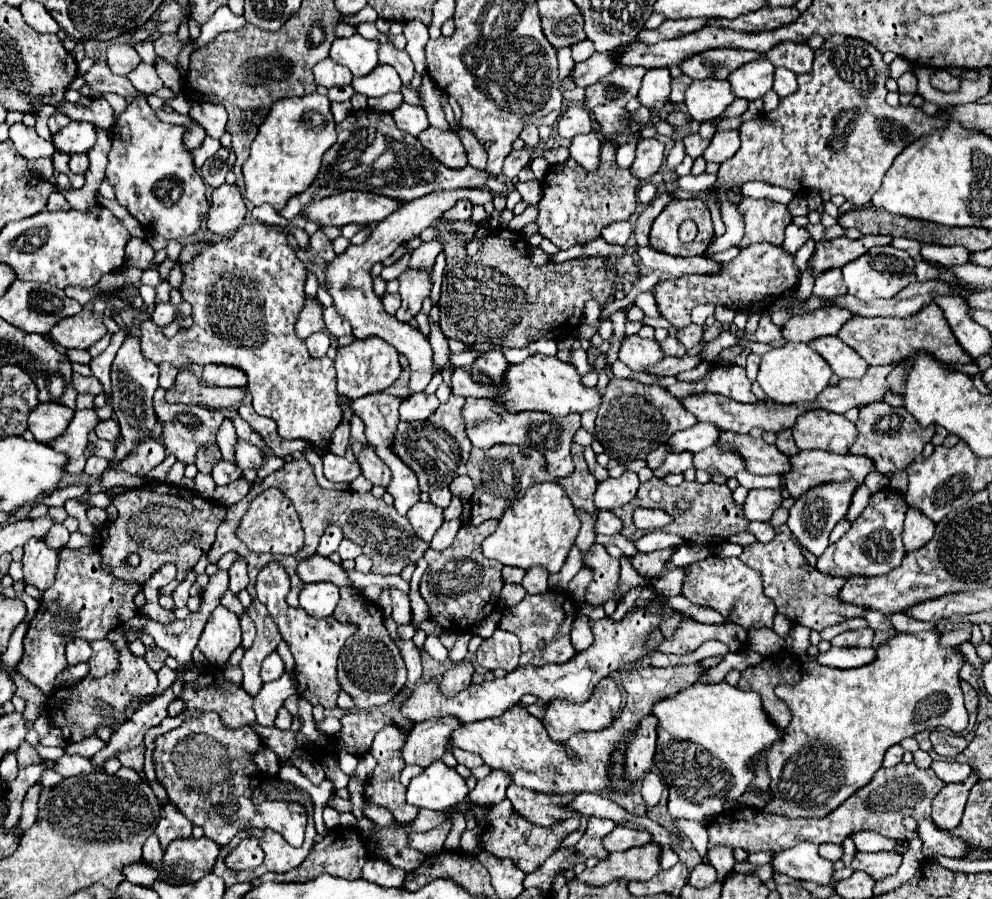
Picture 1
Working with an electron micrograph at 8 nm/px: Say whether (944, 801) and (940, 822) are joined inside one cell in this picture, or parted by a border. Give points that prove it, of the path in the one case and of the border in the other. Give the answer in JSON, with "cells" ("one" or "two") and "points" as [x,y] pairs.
{"cells":"one","points":[[946,812]]}

